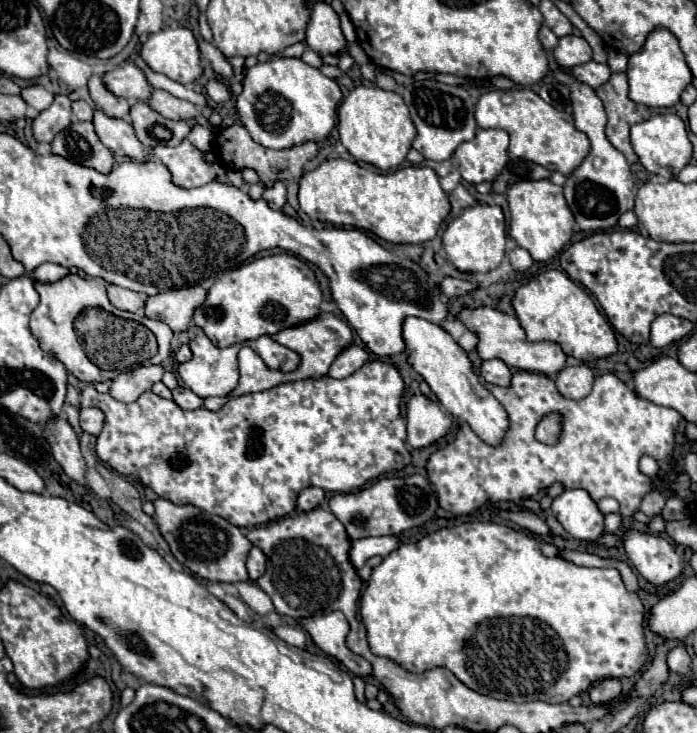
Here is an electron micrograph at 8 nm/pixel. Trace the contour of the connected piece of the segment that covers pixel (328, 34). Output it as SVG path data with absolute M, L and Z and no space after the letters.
M326 2L312 4L312 16L306 28L306 42L316 54L340 54L346 46L346 38L340 30L338 14Z

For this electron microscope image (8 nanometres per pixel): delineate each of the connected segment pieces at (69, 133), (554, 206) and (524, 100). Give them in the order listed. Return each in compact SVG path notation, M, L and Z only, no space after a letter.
M74 122L64 132L60 132L52 142L52 154L76 164L94 168L108 174L114 168L114 156L100 144L92 122Z
M522 180L522 182L512 184L512 188L506 192L506 198L508 198L508 206L510 206L510 238L516 240L516 244L520 248L528 250L532 260L546 262L546 260L554 258L558 252L562 252L562 248L572 238L572 212L568 212L568 204L564 200L562 186L556 186L550 180L538 180L538 182Z
M530 88L488 90L478 98L474 116L478 128L502 128L508 132L508 155L511 159L524 158L548 168L550 172L558 170L568 176L568 172L572 172L572 168L576 168L576 164L580 164L588 154L588 140L572 128L572 116L546 104Z

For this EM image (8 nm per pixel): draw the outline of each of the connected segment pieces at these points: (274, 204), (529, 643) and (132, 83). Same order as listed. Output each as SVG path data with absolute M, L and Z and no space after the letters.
M274 184L274 188L264 190L264 200L272 210L282 210L286 204L286 186L284 184Z
M475 520L468 524L442 528L438 532L432 532L424 536L416 544L402 544L396 552L388 554L380 566L372 570L372 576L368 580L366 590L360 596L360 616L366 626L366 638L368 646L378 656L388 656L396 664L400 664L404 670L420 674L432 668L446 668L450 670L462 684L466 684L470 690L498 698L498 700L510 700L510 702L532 702L542 700L548 704L564 704L572 696L582 694L598 680L604 678L624 678L634 676L638 670L644 668L648 650L644 644L644 606L638 598L638 594L628 592L620 572L614 568L582 568L572 562L566 562L558 556L546 558L540 552L540 542L534 536L528 536L524 532L516 532L510 526L504 524L492 524L492 522Z
M124 62L122 66L106 72L102 76L102 82L118 98L144 100L144 96L148 96L148 92L152 90L142 70L132 62Z

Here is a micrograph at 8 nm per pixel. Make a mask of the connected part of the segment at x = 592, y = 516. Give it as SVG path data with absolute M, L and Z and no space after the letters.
M564 490L552 500L554 518L576 540L594 542L602 536L604 514L584 490Z

